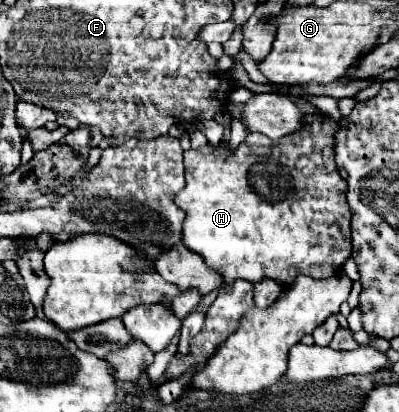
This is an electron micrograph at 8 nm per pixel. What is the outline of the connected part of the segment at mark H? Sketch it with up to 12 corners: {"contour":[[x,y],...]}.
{"contour":[[336,121],[184,153],[182,241],[288,287],[350,257]]}

